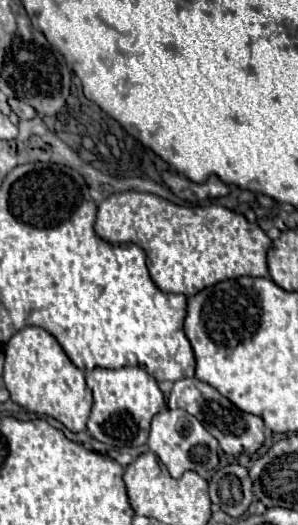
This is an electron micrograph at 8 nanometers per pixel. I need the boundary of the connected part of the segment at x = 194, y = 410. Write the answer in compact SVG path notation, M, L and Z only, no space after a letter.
M179 379L173 383L171 395L169 395L169 407L171 409L183 409L191 415L195 415L203 427L219 441L221 449L229 455L241 455L241 453L255 453L263 443L263 421L255 415L243 413L237 409L227 397L223 397L217 389L213 389L209 383L203 383L199 379Z

